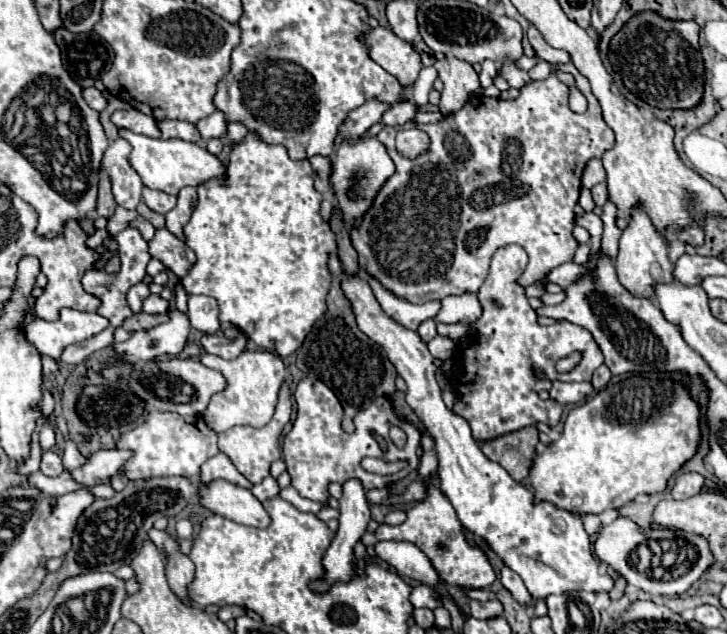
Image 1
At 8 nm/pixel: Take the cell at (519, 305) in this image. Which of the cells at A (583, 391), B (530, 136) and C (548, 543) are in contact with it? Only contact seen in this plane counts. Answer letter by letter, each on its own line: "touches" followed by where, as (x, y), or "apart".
A: touches (567, 382)
B: touches (519, 275)
C: touches (468, 423)

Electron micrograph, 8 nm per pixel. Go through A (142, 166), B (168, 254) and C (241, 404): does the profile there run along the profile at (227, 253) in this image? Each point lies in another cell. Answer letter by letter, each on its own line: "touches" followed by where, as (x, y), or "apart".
A: touches (213, 178)
B: touches (194, 258)
C: touches (270, 351)

